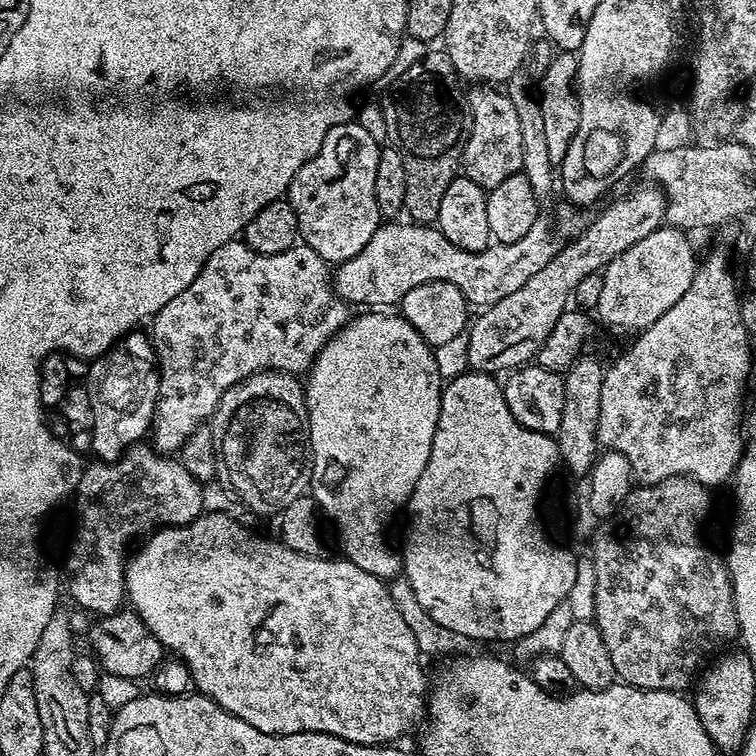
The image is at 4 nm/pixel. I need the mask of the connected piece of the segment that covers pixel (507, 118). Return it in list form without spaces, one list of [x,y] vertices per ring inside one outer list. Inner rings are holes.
[[[477,83],[466,95],[470,117],[470,131],[464,139],[462,157],[463,175],[469,176],[478,186],[491,190],[506,178],[517,175],[523,166],[521,129],[517,111],[504,90],[491,84]]]

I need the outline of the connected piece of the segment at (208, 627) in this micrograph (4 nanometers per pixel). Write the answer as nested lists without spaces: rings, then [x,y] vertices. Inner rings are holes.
[[[224,510],[209,511],[191,524],[161,526],[155,529],[143,541],[145,544],[133,556],[131,553],[127,557],[124,566],[124,591],[131,611],[152,631],[162,647],[187,664],[191,683],[200,687],[197,689],[203,695],[209,696],[215,704],[222,706],[224,712],[242,718],[242,722],[250,722],[254,730],[262,730],[271,736],[325,732],[346,742],[388,746],[399,741],[396,740],[399,736],[414,731],[419,724],[421,727],[426,720],[426,676],[424,680],[424,674],[416,665],[416,659],[419,658],[422,648],[416,644],[409,627],[394,607],[388,584],[372,574],[366,574],[364,570],[358,570],[358,566],[343,558],[306,558],[306,554],[294,554],[294,550],[282,546],[275,538],[263,540],[262,537],[247,532],[238,521],[231,520],[227,514]]]

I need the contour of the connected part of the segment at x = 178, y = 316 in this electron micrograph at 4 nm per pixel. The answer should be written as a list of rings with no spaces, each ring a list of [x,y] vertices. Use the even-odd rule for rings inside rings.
[[[235,239],[226,246],[214,250],[214,254],[210,254],[210,258],[202,266],[198,278],[194,278],[194,282],[190,282],[190,286],[186,286],[186,290],[182,290],[182,294],[178,294],[178,298],[166,302],[166,306],[162,306],[162,310],[158,310],[158,314],[150,321],[150,339],[152,347],[156,349],[156,359],[160,366],[160,397],[156,403],[156,415],[152,417],[150,429],[150,440],[156,451],[161,454],[179,453],[183,443],[190,438],[194,430],[215,414],[222,394],[226,394],[226,390],[230,386],[242,382],[247,376],[269,370],[293,374],[307,373],[308,369],[312,367],[312,363],[316,361],[318,353],[326,346],[328,339],[335,336],[348,323],[349,319],[349,305],[336,292],[334,276],[330,271],[328,261],[321,258],[310,245],[298,242],[293,248],[282,254],[258,254],[254,250],[250,250],[247,244]]]

